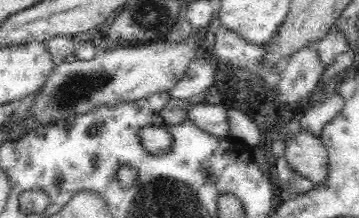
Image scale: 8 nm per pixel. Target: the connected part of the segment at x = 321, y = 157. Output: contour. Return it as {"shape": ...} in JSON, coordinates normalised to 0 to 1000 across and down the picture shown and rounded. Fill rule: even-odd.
{"shape":[[[841,596],[808,642],[808,656],[802,656],[788,697],[788,716],[827,798],[861,821],[877,853],[897,839],[914,812],[914,706],[891,628],[883,619],[869,619]]]}

